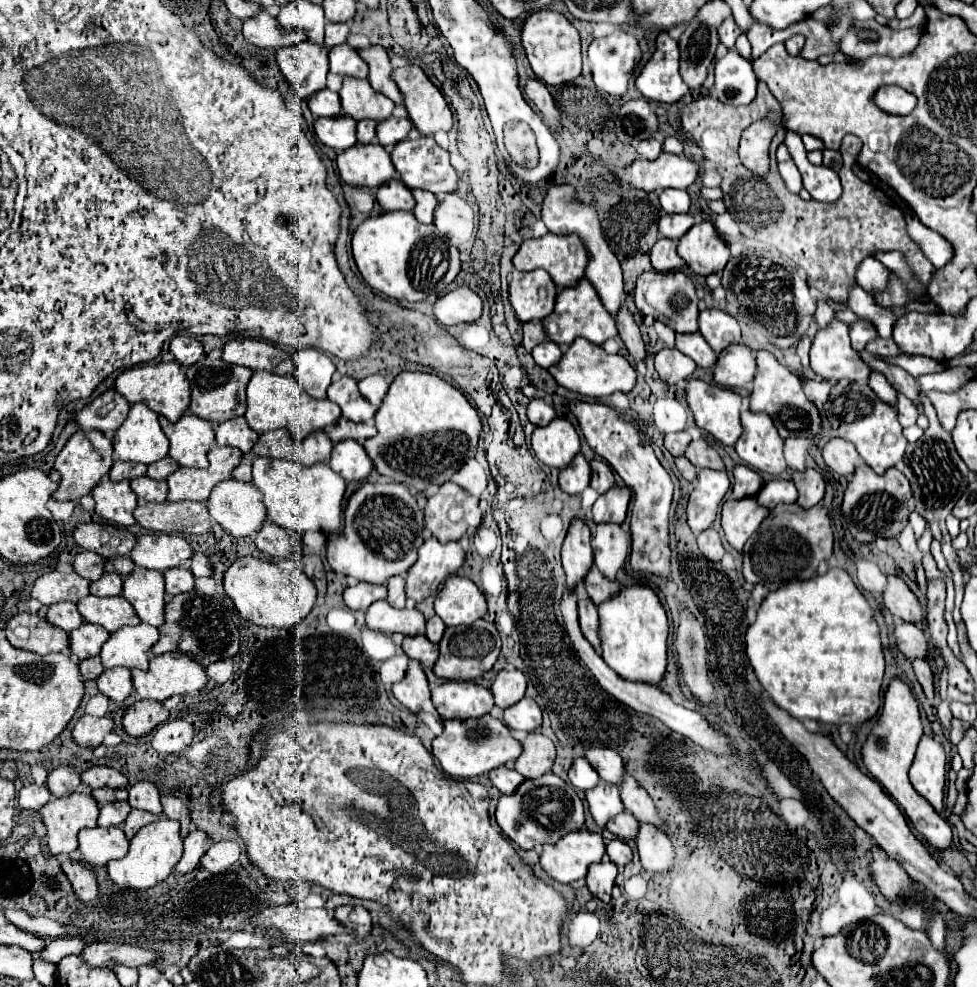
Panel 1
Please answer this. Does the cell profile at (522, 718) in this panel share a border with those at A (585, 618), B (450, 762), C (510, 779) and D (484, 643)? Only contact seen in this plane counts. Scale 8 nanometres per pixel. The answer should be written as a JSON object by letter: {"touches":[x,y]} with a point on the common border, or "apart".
{"A":"apart","B":{"touches":[506,724]},"C":"apart","D":"apart"}

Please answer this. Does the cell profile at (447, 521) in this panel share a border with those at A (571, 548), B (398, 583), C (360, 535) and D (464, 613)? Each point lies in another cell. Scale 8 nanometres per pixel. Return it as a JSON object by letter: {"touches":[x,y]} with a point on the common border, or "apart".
{"A":"apart","B":"apart","C":{"touches":[423,517]},"D":"apart"}

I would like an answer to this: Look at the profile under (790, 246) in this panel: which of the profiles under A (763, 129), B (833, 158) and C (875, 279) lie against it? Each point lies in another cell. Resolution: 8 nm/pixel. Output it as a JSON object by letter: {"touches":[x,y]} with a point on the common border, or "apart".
{"A":{"touches":[768,149]},"B":{"touches":[842,160]},"C":{"touches":[860,264]}}

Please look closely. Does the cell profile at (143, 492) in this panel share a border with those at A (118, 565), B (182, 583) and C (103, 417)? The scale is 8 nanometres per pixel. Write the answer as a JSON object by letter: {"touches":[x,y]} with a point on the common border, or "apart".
{"A":"apart","B":"apart","C":"apart"}

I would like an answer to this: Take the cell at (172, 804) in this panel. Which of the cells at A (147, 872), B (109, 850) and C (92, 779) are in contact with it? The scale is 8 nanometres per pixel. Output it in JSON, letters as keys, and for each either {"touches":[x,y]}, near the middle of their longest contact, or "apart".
{"A":{"touches":[177,822]},"B":"apart","C":"apart"}

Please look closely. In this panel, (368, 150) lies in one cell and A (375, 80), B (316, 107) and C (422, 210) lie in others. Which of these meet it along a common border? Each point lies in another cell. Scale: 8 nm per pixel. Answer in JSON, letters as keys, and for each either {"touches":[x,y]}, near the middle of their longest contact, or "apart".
{"A":"apart","B":"apart","C":"apart"}

